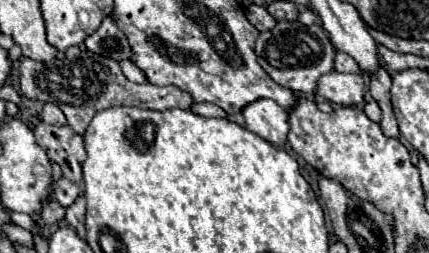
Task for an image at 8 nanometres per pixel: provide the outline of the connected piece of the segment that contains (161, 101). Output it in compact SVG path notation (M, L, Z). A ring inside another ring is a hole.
M81 52L77 58L51 60L49 64L41 64L29 58L21 58L19 62L19 88L21 94L29 100L39 100L43 104L55 104L67 118L67 124L77 132L85 134L93 116L111 106L137 106L149 110L169 110L169 108L189 108L193 104L191 96L175 86L153 86L153 84L135 84L129 82L121 66L97 54Z

